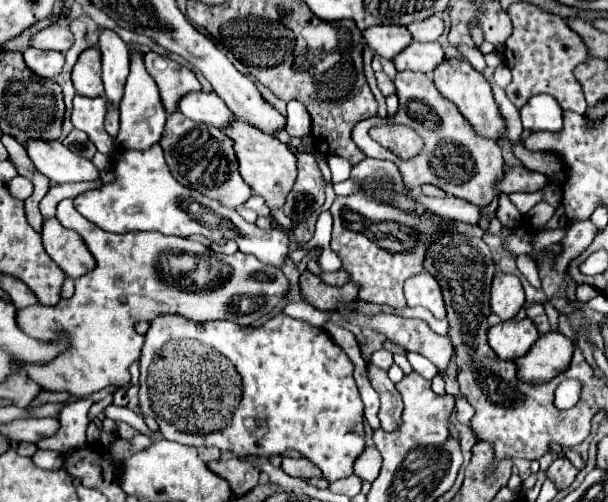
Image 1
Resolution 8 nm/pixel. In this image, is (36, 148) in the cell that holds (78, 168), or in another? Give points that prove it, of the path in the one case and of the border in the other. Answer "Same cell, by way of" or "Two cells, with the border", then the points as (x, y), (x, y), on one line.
Same cell, by way of (57, 157)

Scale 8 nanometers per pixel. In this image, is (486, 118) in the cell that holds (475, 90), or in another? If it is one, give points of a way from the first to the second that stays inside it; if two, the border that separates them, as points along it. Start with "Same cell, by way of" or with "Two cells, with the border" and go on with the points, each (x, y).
Same cell, by way of (483, 103)

